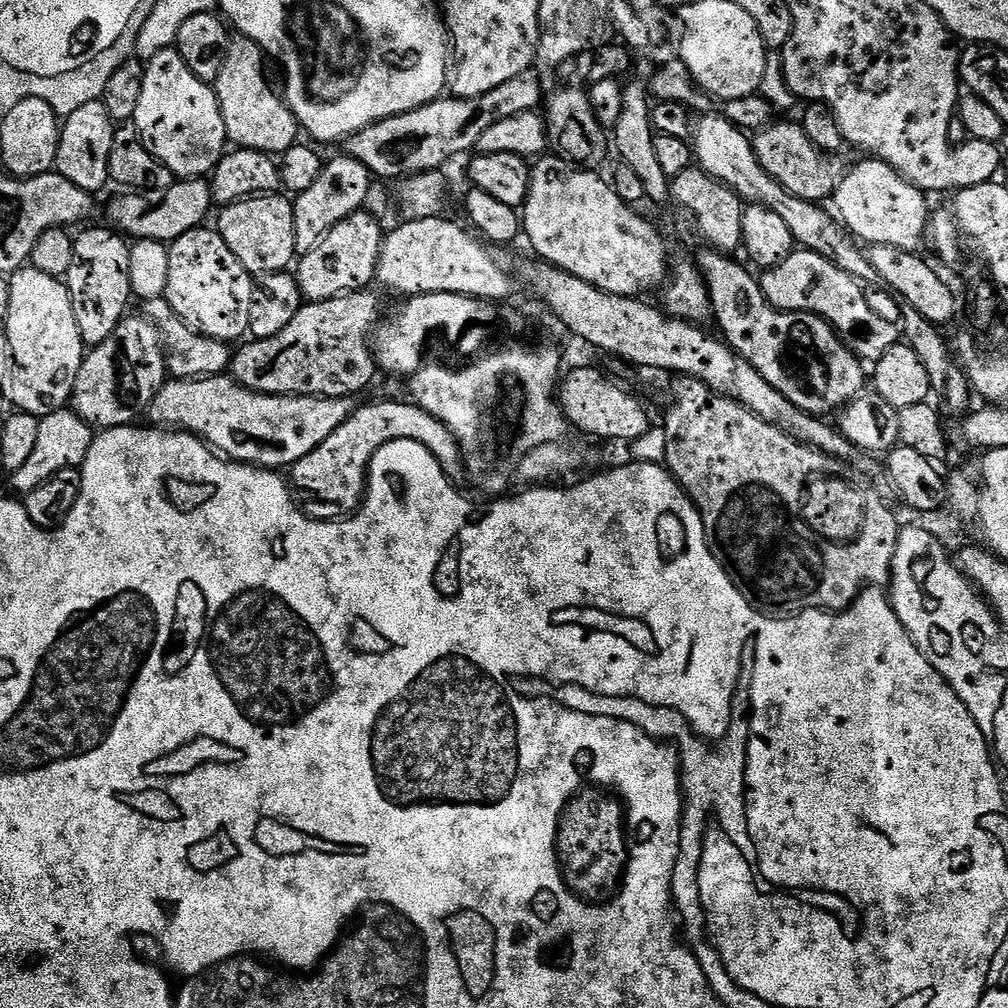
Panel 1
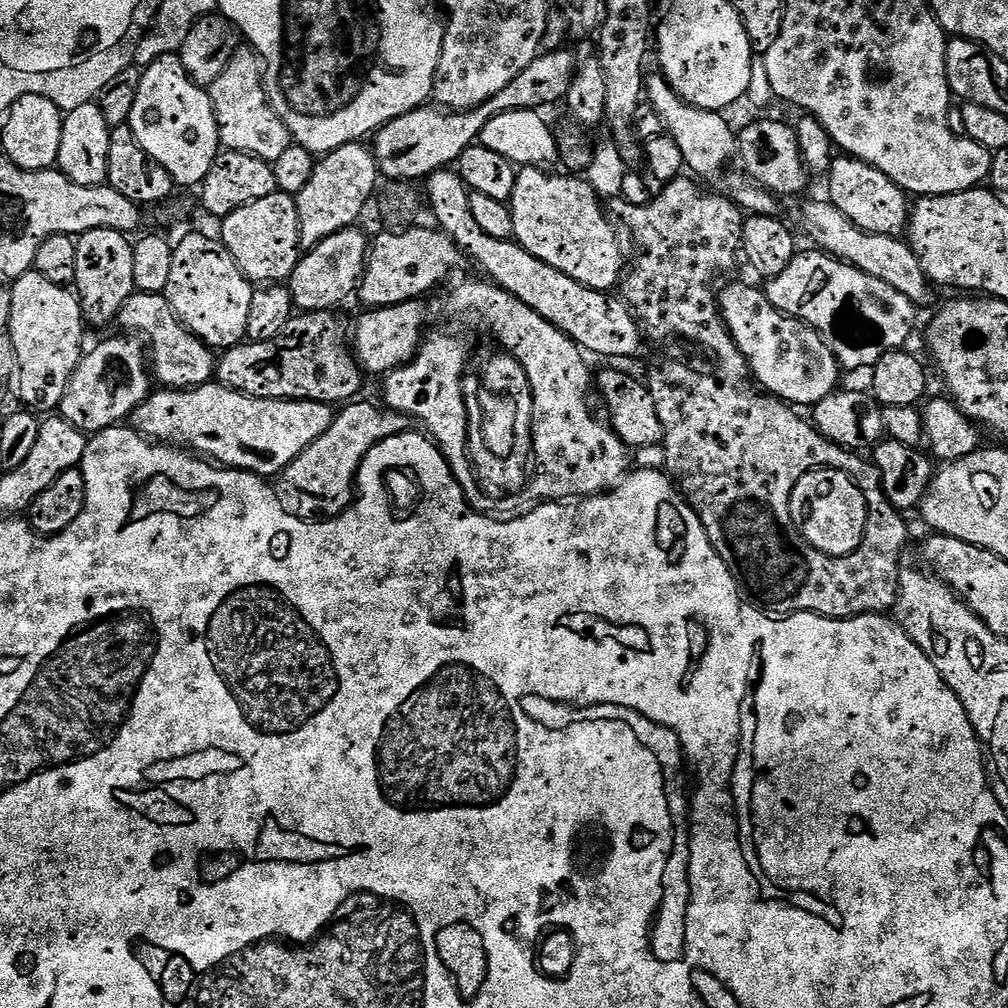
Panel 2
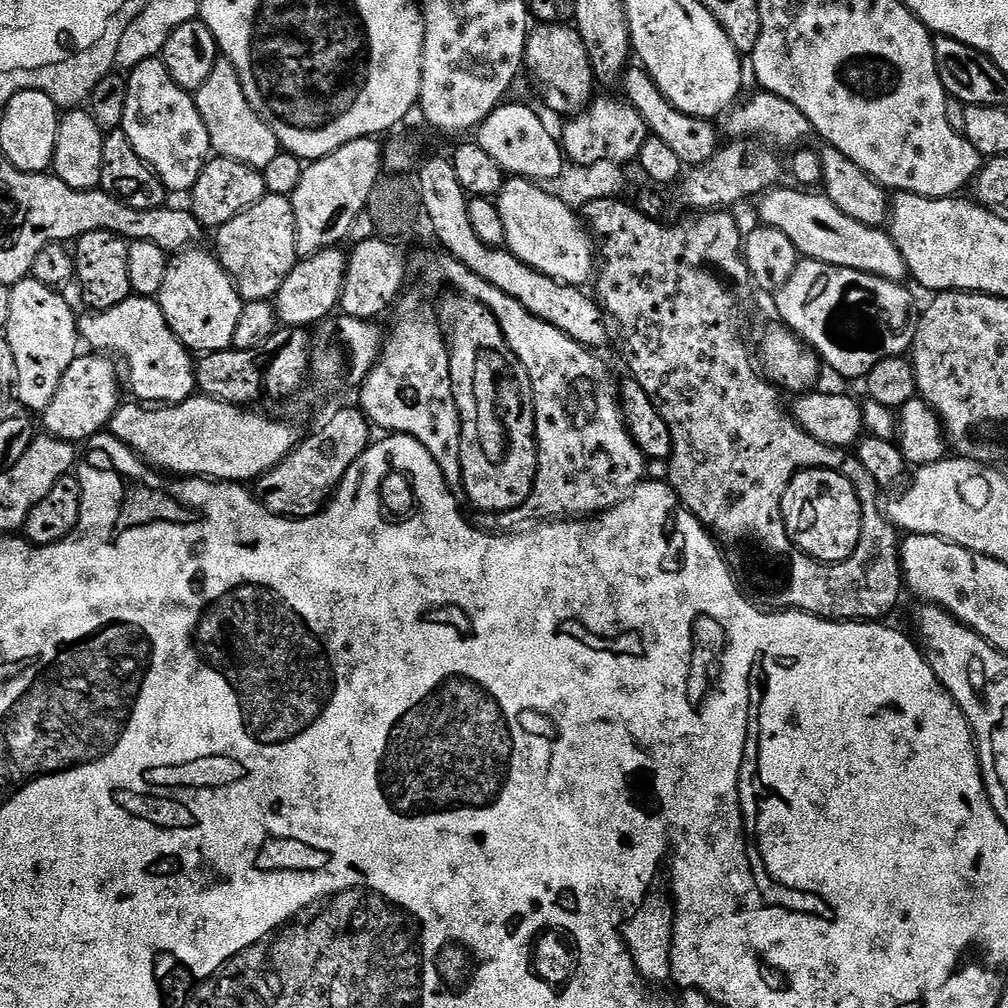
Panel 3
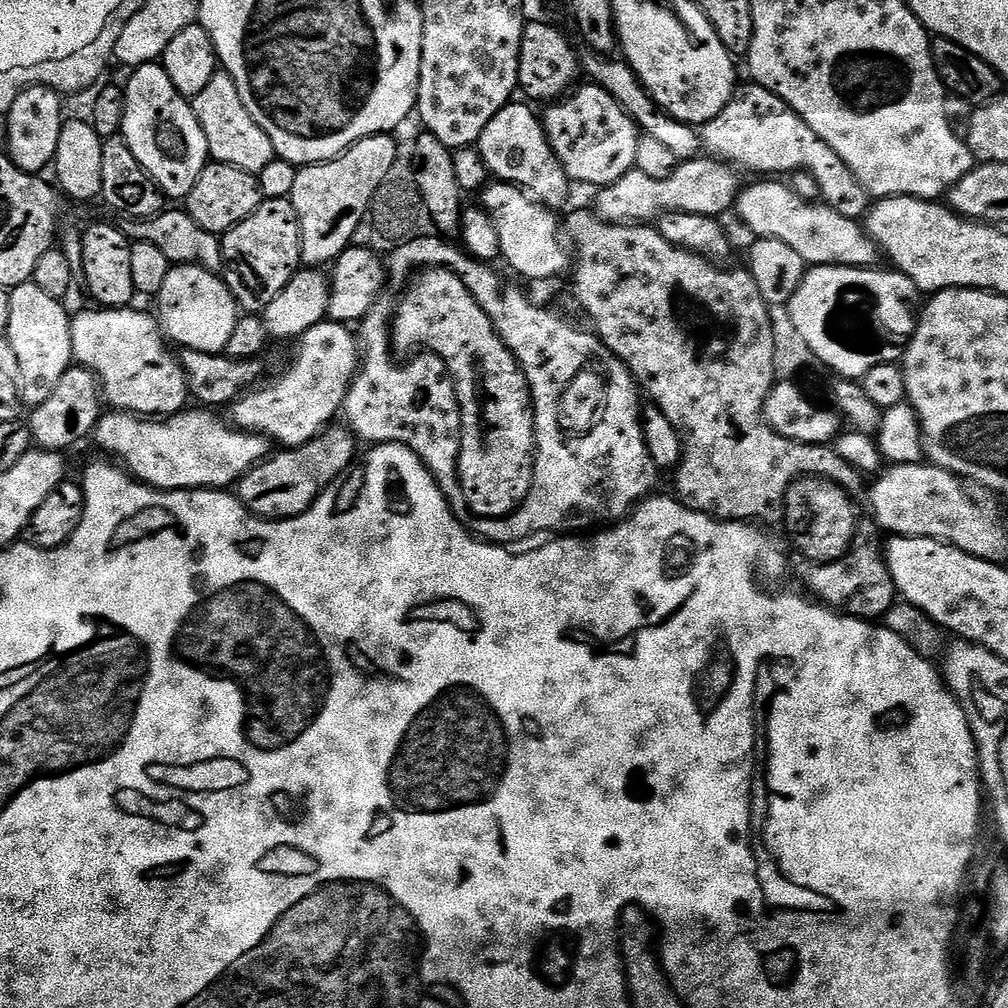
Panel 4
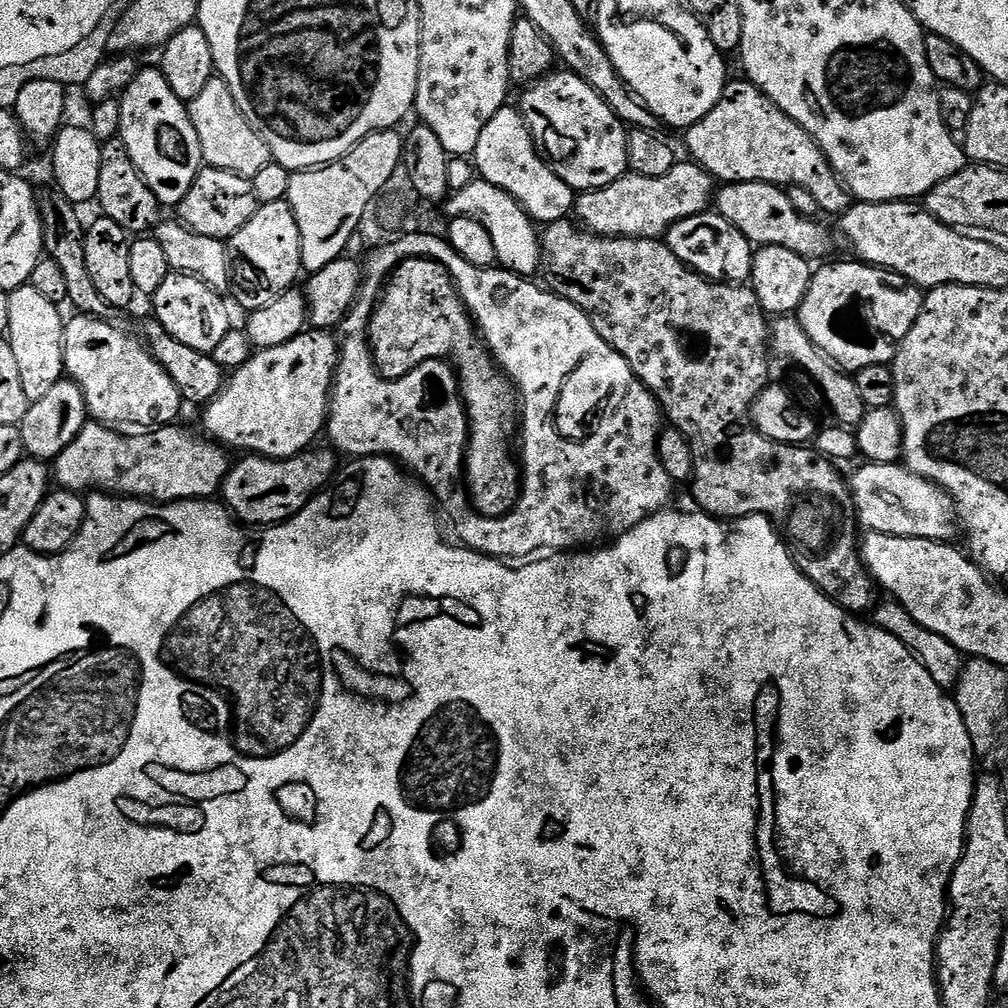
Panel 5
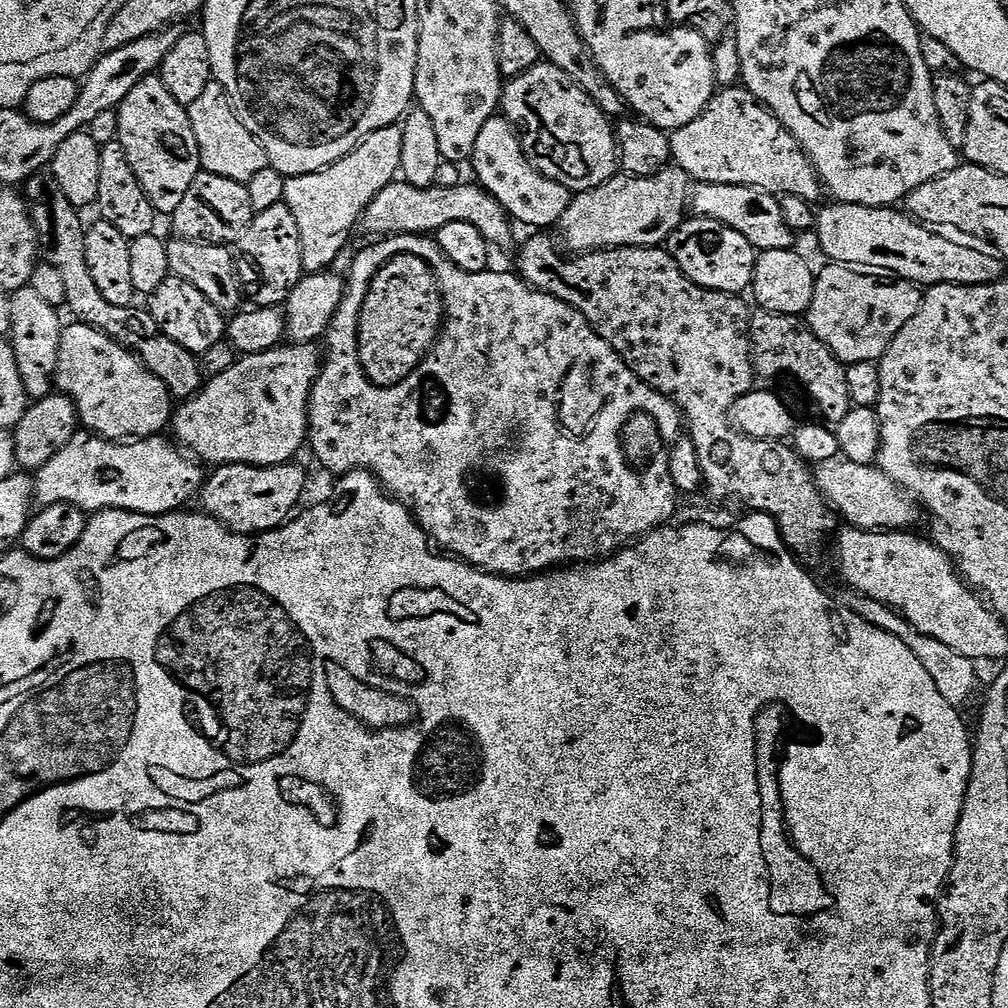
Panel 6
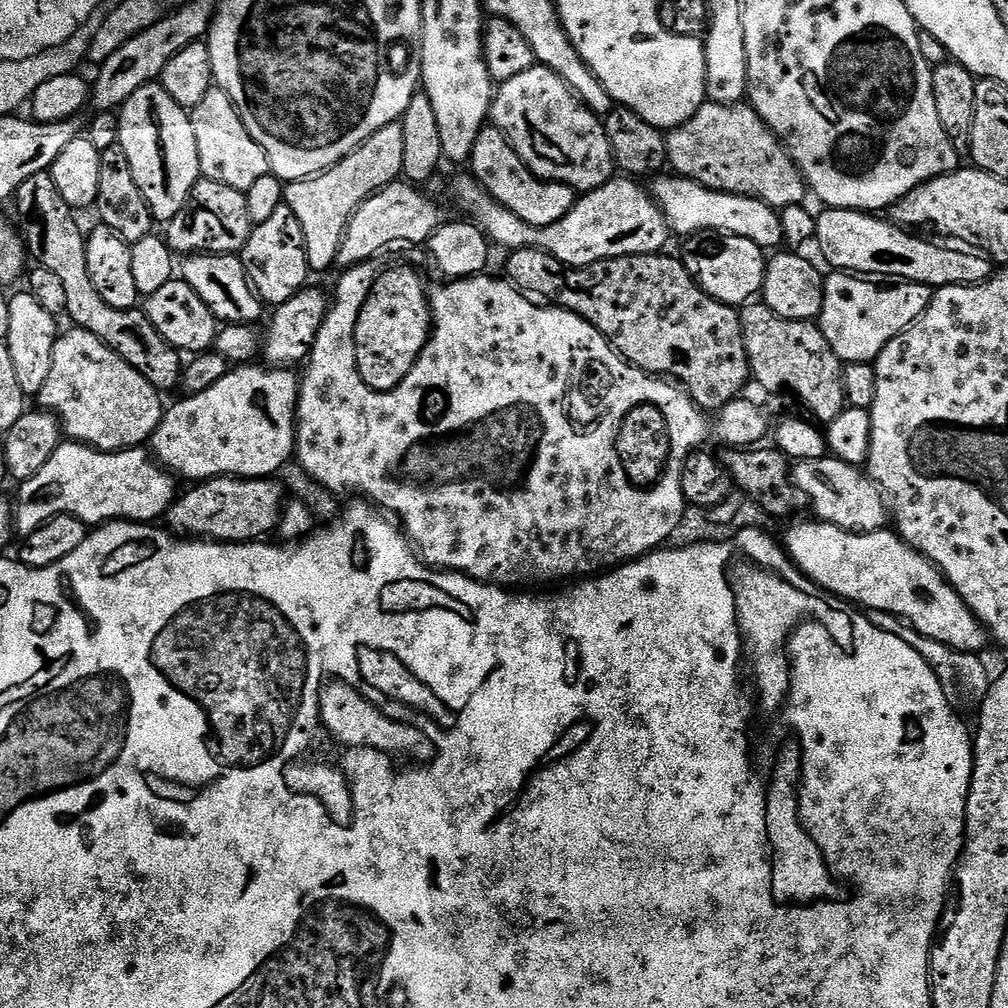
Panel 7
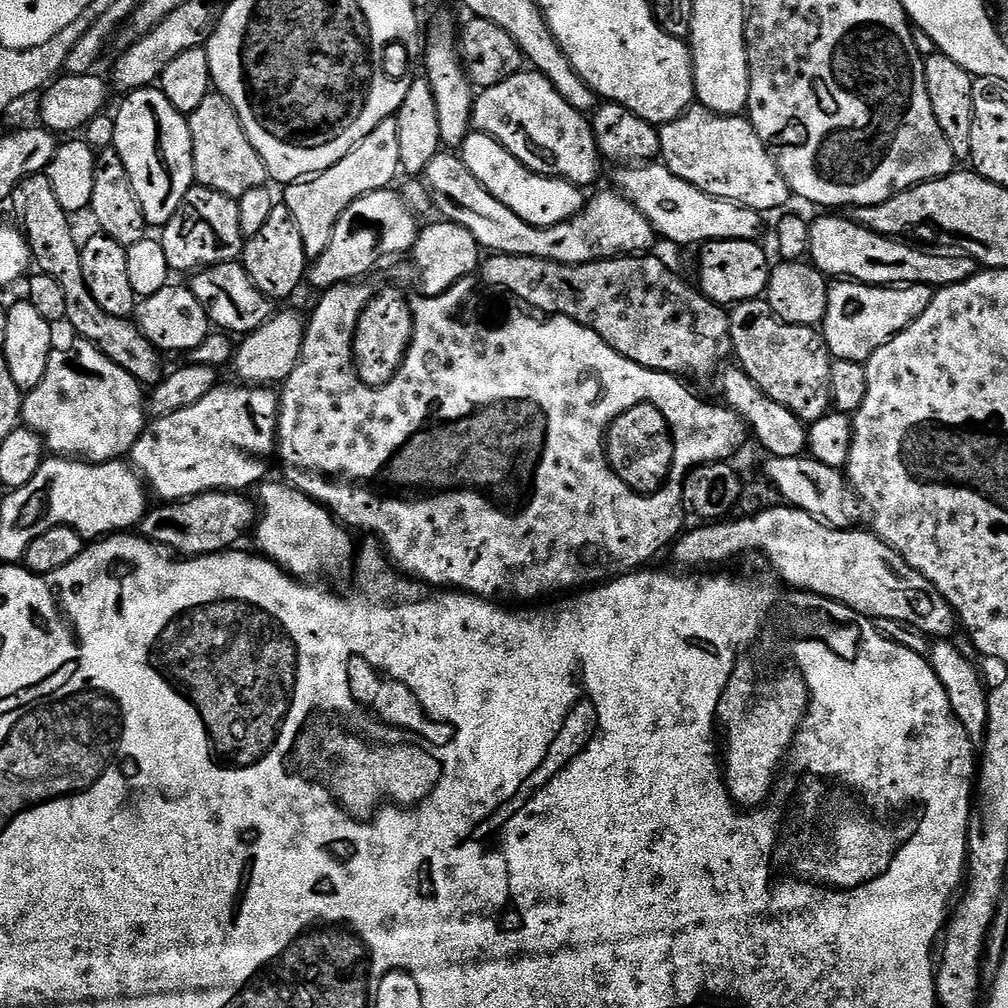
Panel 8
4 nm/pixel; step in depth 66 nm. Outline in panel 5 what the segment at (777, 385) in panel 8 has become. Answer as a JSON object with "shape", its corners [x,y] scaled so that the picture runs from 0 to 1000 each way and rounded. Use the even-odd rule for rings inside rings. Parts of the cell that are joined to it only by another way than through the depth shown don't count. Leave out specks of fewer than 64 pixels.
{"shape":[[[789,313],[772,313],[764,321],[764,345],[778,357],[787,357],[800,372],[806,373],[808,380],[813,384],[815,392],[821,396],[823,404],[829,408],[830,422],[846,427],[853,424],[857,418],[858,404],[855,399],[855,391],[851,391],[851,383],[848,376],[838,369],[833,362],[826,359],[821,352],[800,331],[800,327],[794,322],[793,316]]]}

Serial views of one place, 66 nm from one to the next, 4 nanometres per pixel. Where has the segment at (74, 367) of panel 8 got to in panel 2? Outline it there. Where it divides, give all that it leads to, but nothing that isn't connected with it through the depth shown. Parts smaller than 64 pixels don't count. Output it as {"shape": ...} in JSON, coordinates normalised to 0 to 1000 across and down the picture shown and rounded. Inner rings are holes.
{"shape":[[[132,290],[121,304],[117,321],[123,324],[120,326],[124,330],[134,331],[145,338],[145,345],[149,350],[149,369],[154,380],[156,377],[156,382],[165,385],[194,385],[211,376],[215,350],[176,317],[166,293],[157,290]]]}

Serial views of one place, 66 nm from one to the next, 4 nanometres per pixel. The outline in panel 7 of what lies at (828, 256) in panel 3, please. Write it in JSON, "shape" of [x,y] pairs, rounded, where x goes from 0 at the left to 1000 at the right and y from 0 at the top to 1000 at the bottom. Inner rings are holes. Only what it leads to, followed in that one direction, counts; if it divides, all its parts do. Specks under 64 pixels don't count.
{"shape":[[[671,173],[662,174],[651,177],[656,179],[648,181],[645,193],[655,205],[664,227],[670,233],[672,230],[675,236],[682,236],[688,230],[705,228],[723,230],[732,236],[744,236],[744,240],[759,248],[769,247],[769,242],[775,241],[774,211],[760,200],[727,190],[709,190],[707,187],[697,187],[691,179],[680,179]]]}

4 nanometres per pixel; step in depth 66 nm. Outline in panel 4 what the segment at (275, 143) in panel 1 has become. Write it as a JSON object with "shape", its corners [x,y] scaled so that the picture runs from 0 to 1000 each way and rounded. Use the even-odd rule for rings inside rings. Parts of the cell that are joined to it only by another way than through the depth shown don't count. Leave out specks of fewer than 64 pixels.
{"shape":[[[215,69],[212,77],[204,84],[204,89],[196,93],[189,100],[192,113],[200,125],[200,133],[204,133],[206,142],[206,154],[213,162],[236,165],[240,169],[251,173],[257,173],[268,165],[268,161],[275,158],[272,149],[272,141],[264,137],[262,123],[252,121],[248,109],[238,96],[240,87],[235,79],[228,77],[228,73],[221,69]]]}

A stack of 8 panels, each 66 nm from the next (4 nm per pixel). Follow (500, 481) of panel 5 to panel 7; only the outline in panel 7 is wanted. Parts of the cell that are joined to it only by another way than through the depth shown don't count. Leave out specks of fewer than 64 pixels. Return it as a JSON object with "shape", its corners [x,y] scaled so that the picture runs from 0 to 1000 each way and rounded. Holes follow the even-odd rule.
{"shape":[[[389,266],[386,270],[378,269],[368,285],[368,290],[355,312],[354,322],[351,323],[351,349],[354,352],[353,372],[363,379],[371,389],[383,389],[393,384],[399,374],[397,365],[397,341],[408,351],[420,346],[427,330],[427,298],[422,292],[421,282],[417,274],[409,266]]]}

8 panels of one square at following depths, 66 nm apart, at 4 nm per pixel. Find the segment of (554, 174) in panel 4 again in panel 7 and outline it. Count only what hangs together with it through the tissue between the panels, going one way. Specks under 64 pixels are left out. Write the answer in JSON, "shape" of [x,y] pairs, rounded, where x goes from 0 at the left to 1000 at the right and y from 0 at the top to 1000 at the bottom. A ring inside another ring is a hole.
{"shape":[[[489,125],[480,126],[474,133],[468,146],[467,163],[469,167],[467,170],[473,180],[495,202],[502,203],[507,210],[514,212],[514,216],[535,226],[554,220],[554,216],[563,211],[573,197],[572,191],[562,184],[532,176],[516,159],[511,149],[501,139],[499,132]]]}

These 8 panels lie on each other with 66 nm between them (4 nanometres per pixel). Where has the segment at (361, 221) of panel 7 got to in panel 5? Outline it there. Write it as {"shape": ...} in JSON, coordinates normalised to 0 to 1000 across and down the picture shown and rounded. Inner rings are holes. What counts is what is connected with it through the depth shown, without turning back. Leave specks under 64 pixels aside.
{"shape":[[[473,177],[466,181],[466,185],[458,185],[458,188],[448,190],[440,204],[441,215],[461,214],[470,216],[472,220],[478,220],[478,224],[482,224],[486,236],[490,236],[490,248],[495,265],[521,276],[533,273],[538,262],[537,231],[528,215],[509,194],[502,192],[502,188]]]}

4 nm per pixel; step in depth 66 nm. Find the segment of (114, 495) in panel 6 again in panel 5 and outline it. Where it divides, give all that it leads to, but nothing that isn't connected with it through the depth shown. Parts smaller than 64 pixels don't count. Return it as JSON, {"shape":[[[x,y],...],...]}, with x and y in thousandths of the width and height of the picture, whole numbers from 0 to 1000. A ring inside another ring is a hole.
{"shape":[[[98,419],[83,421],[77,435],[54,457],[55,479],[57,476],[57,481],[68,488],[83,490],[99,485],[152,498],[213,493],[226,473],[227,449],[209,435],[197,437],[192,430],[175,424],[155,423],[135,431],[139,433],[122,433],[122,428],[111,423]]]}

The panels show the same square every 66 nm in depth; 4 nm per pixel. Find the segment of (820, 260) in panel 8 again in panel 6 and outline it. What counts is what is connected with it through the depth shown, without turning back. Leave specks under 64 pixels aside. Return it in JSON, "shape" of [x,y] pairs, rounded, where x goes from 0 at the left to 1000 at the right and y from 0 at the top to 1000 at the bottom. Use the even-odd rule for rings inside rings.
{"shape":[[[825,200],[822,206],[814,205],[810,215],[810,225],[808,227],[808,234],[813,237],[813,246],[822,255],[820,256],[824,261],[835,262],[838,264],[848,264],[853,268],[869,268],[865,266],[874,266],[877,270],[886,270],[886,275],[894,278],[902,279],[910,284],[924,284],[927,282],[984,282],[987,278],[997,277],[998,270],[996,270],[997,259],[991,253],[985,252],[983,249],[975,250],[972,246],[963,246],[960,242],[951,242],[948,238],[939,238],[937,234],[932,234],[932,229],[926,228],[924,225],[918,224],[905,217],[904,214],[898,212],[896,209],[890,208],[888,205],[882,204],[879,206],[860,206],[854,202],[835,202],[832,200]]]}

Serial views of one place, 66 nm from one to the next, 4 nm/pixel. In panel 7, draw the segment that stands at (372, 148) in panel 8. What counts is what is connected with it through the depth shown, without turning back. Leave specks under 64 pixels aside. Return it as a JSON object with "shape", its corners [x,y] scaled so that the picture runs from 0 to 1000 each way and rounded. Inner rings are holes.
{"shape":[[[396,122],[385,123],[355,144],[346,155],[338,157],[328,167],[322,167],[317,174],[282,183],[281,201],[292,208],[292,216],[296,216],[300,224],[307,267],[330,265],[337,237],[341,234],[341,225],[349,210],[364,194],[370,194],[400,172],[400,136],[401,129]]]}

